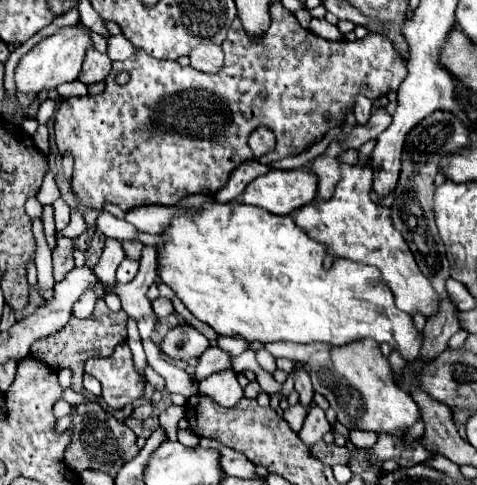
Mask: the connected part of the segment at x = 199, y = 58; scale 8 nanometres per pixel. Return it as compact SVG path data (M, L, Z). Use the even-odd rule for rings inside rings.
M215 44L195 48L195 52L191 52L189 58L191 66L199 72L219 72L223 68L223 50Z

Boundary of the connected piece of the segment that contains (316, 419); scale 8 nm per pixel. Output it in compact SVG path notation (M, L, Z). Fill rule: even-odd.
M315 406L315 408L309 408L309 414L307 414L305 422L303 422L299 438L307 446L307 450L311 450L323 438L323 434L327 430L331 430L331 426L329 426L329 422L325 418L325 412L319 406Z

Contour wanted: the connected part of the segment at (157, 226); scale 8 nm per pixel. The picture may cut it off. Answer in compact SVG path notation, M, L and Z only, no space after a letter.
M143 206L143 208L125 212L125 220L133 224L139 232L163 234L177 210L179 206L169 206L169 208L167 206Z

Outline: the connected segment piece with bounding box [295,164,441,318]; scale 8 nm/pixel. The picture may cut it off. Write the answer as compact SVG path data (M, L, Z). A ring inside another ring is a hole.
M341 164L341 174L343 174L343 180L337 184L333 198L327 200L327 202L313 202L313 204L307 204L307 206L299 208L295 212L295 224L301 226L313 240L319 240L325 246L327 260L329 260L327 264L333 264L333 260L339 256L339 258L347 258L347 260L353 260L353 262L359 262L359 264L369 264L369 266L379 268L381 276L383 276L383 282L391 288L391 292L395 296L395 302L397 302L397 306L403 312L407 312L407 314L419 312L425 318L431 318L439 310L441 296L431 286L431 280L421 274L411 250L407 248L407 244L403 240L403 236L393 228L393 224L391 224L391 210L389 208L381 208L379 204L371 202L371 198L369 198L371 184L373 184L371 166Z

